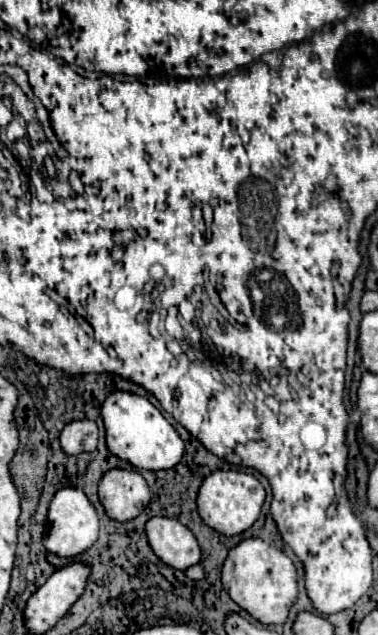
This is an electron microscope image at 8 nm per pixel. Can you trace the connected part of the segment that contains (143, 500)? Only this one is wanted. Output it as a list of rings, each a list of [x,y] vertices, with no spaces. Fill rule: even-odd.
[[[111,469],[99,481],[99,501],[107,517],[129,521],[137,517],[151,501],[149,487],[137,471]]]

